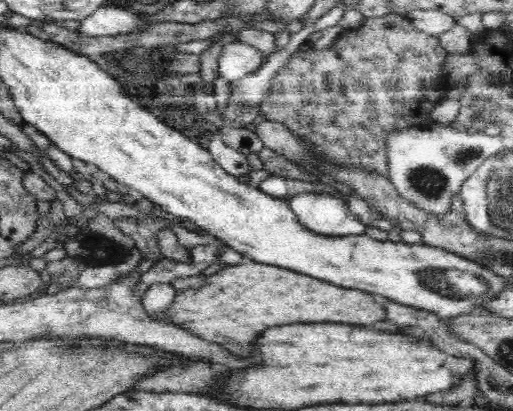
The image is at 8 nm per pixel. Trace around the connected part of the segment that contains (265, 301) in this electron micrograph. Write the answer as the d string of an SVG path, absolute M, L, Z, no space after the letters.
M245 257L207 277L197 289L177 291L166 312L154 317L155 321L175 325L237 357L249 356L252 339L273 325L325 322L359 327L385 319L387 310L369 293L338 287L301 272L257 263Z

